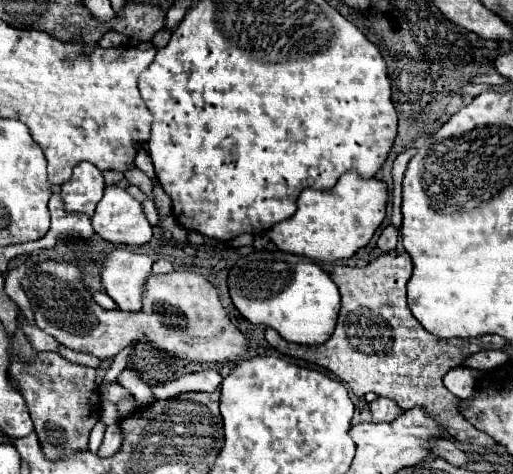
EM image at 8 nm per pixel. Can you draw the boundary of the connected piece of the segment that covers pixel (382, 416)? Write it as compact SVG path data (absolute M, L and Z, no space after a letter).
M377 398L375 402L369 404L369 410L371 410L375 422L391 422L401 414L397 404L389 398Z

